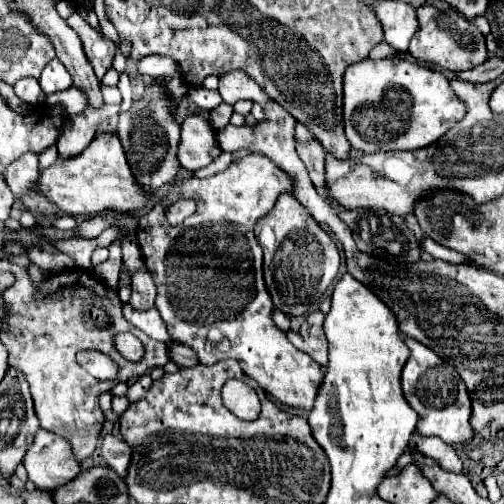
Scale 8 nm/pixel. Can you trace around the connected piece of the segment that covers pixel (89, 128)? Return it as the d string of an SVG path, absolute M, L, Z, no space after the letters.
M106 104L100 110L86 110L84 116L70 116L68 122L64 124L64 128L60 130L58 136L58 156L60 158L72 158L80 152L84 152L84 148L92 142L94 132L98 128L100 122L108 120L110 116L120 114L120 106L118 104Z

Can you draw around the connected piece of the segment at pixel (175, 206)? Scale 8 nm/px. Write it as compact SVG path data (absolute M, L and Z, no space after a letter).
M178 198L176 202L172 202L168 208L166 208L166 220L176 226L180 224L184 218L188 218L192 212L196 210L196 202L192 198Z

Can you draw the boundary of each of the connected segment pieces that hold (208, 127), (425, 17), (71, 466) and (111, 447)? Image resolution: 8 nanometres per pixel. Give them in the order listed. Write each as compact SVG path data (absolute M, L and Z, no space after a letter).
M190 114L182 122L182 140L178 160L188 172L196 172L214 162L222 150L216 142L216 130L202 114Z
M420 6L416 12L418 12L420 30L410 40L410 48L408 48L408 52L416 60L434 64L452 72L460 72L460 70L472 70L488 58L482 32L456 10L438 10L434 6Z
M42 428L36 432L22 464L30 482L34 482L40 490L54 490L64 486L80 472L80 464L76 462L70 444Z
M112 434L102 436L102 458L106 460L106 464L116 470L120 476L126 476L126 468L130 462L130 450L128 444Z

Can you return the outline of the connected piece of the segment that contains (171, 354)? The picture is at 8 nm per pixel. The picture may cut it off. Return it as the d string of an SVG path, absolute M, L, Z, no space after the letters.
M168 342L168 358L178 364L178 366L194 366L198 364L196 360L196 354L192 348L184 346L184 344L176 344L176 342Z

